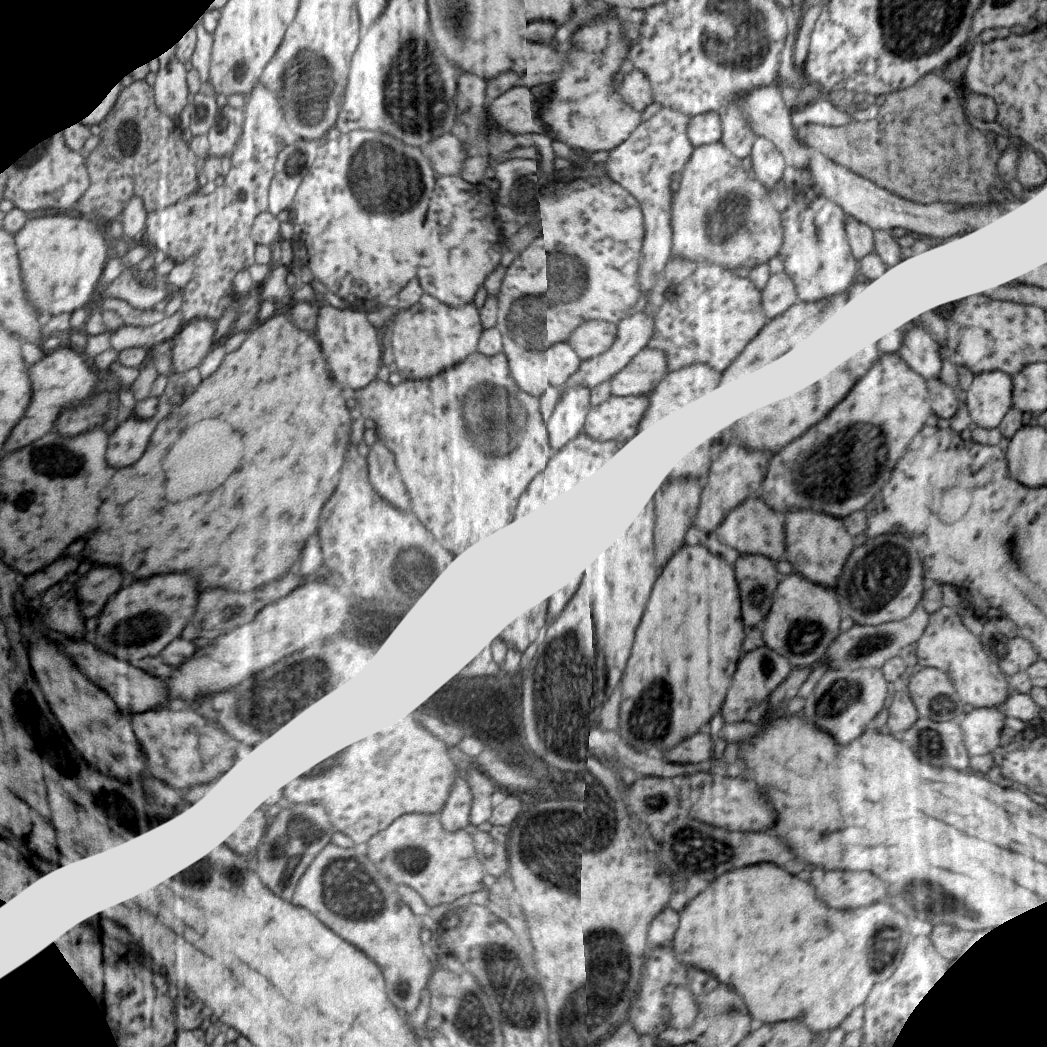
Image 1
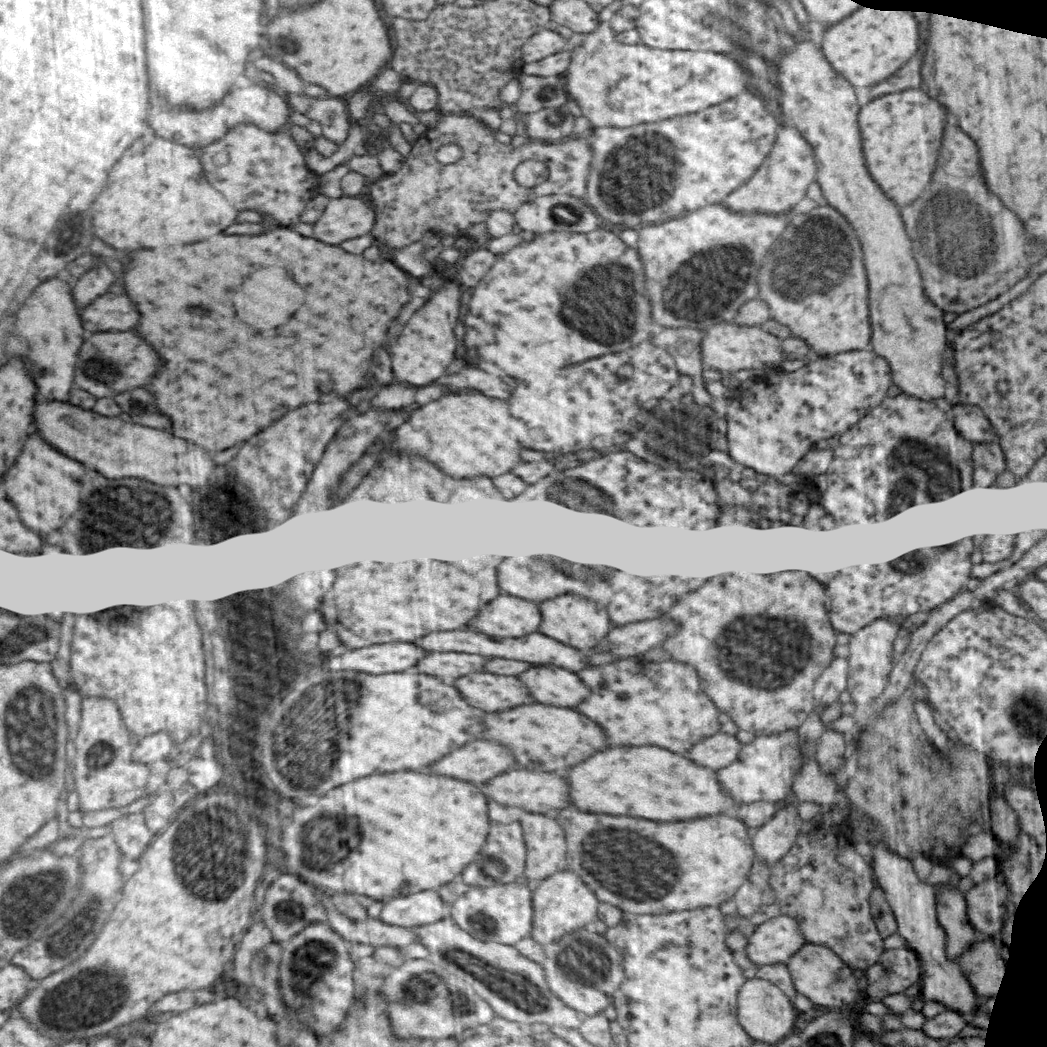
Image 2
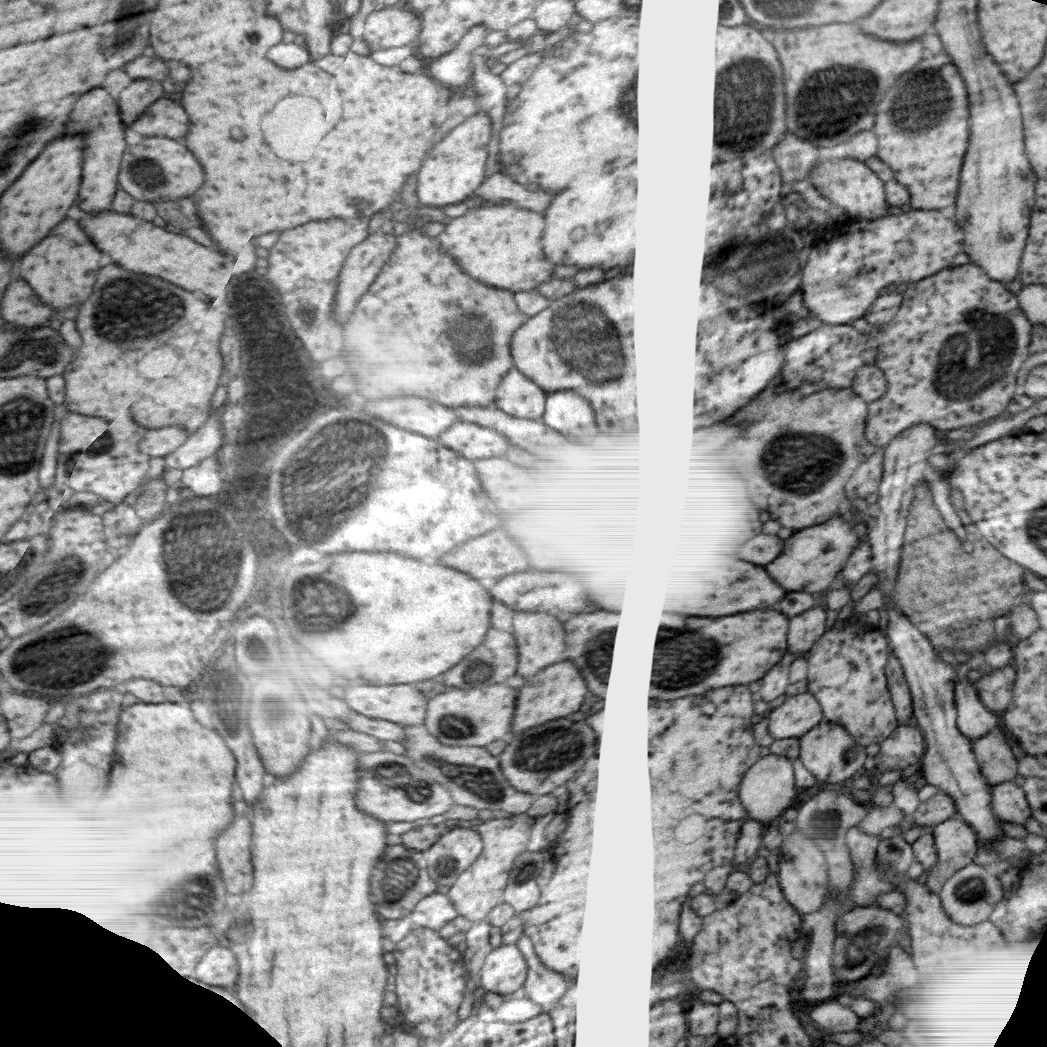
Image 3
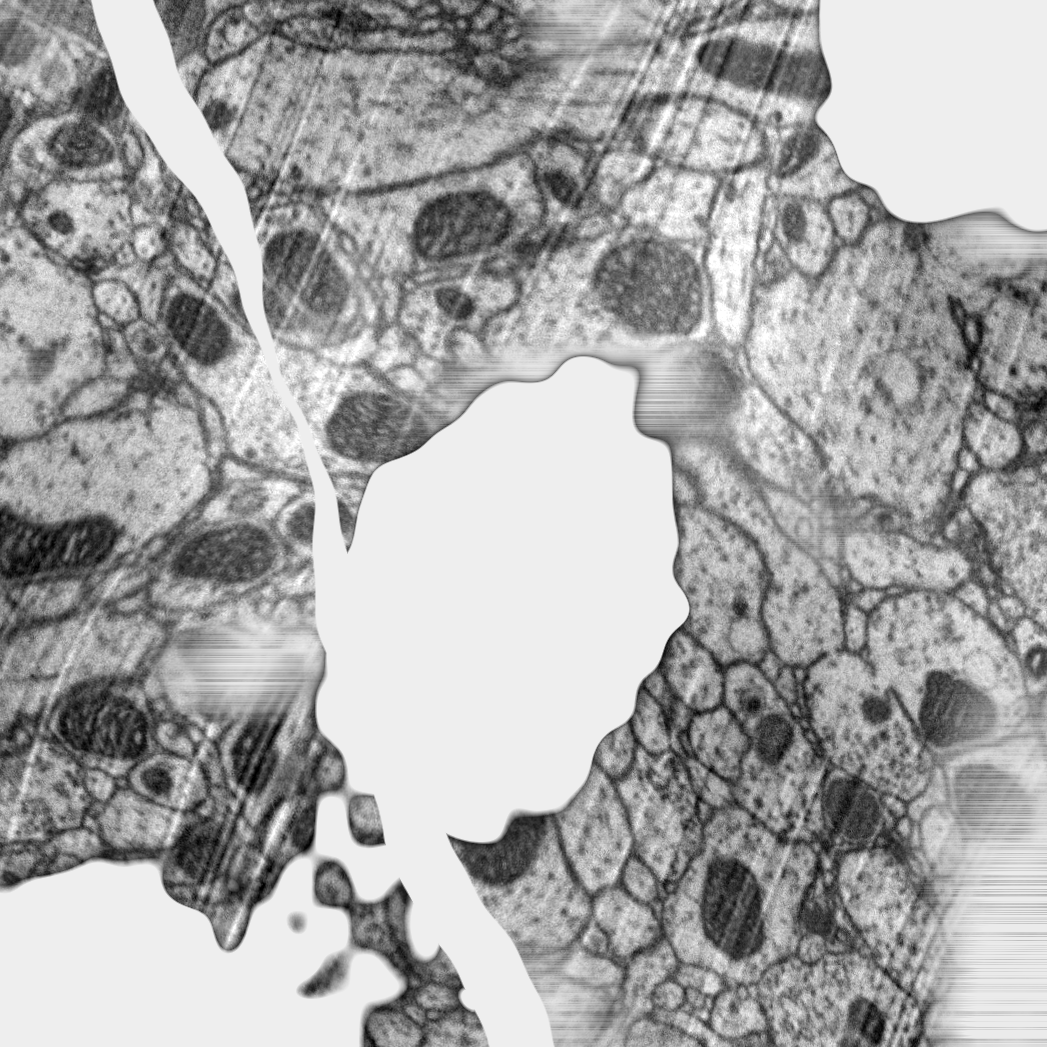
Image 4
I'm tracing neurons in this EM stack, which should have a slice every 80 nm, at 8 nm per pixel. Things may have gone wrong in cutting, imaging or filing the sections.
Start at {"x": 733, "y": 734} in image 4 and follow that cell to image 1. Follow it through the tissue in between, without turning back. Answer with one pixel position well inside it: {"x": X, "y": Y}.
{"x": 594, "y": 337}

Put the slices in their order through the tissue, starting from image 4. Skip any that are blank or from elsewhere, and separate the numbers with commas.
4, 2, 3, 1

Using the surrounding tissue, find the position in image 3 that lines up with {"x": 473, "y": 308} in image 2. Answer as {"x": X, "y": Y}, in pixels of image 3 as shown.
{"x": 512, "y": 115}

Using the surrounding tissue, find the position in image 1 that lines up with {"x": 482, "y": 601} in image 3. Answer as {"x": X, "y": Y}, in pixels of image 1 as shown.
{"x": 699, "y": 559}

